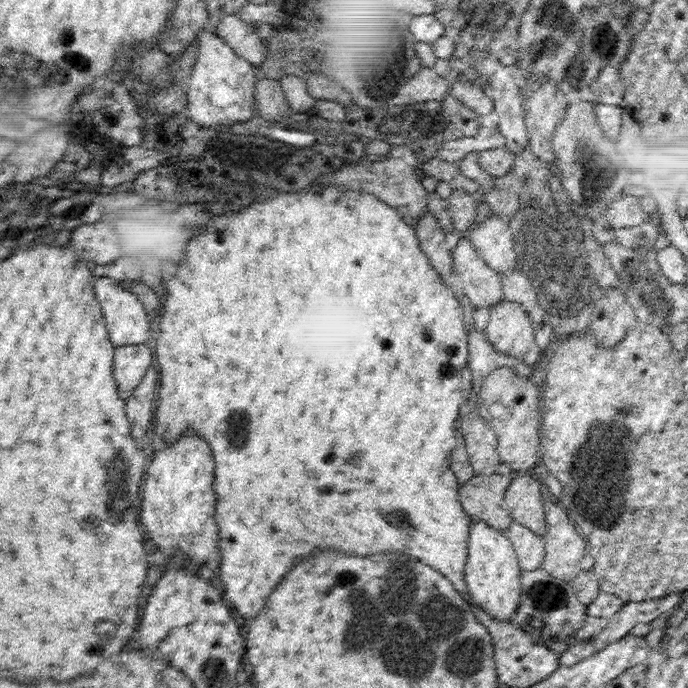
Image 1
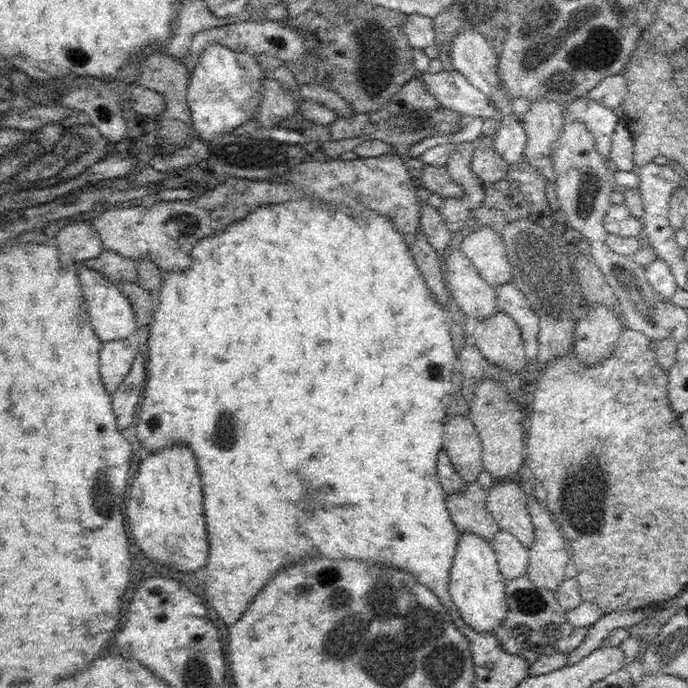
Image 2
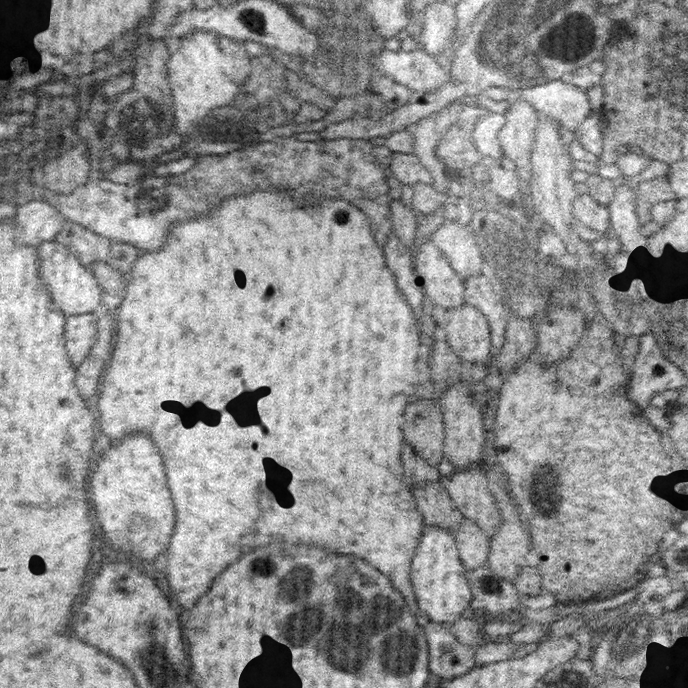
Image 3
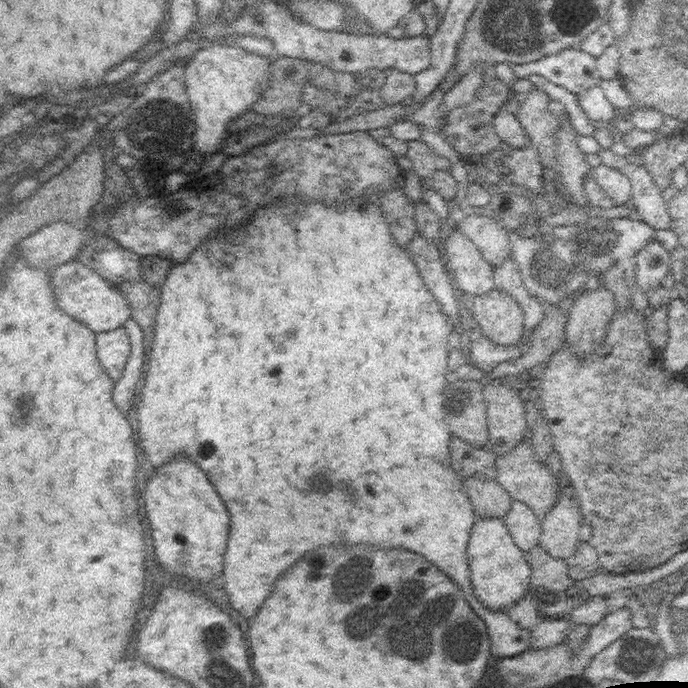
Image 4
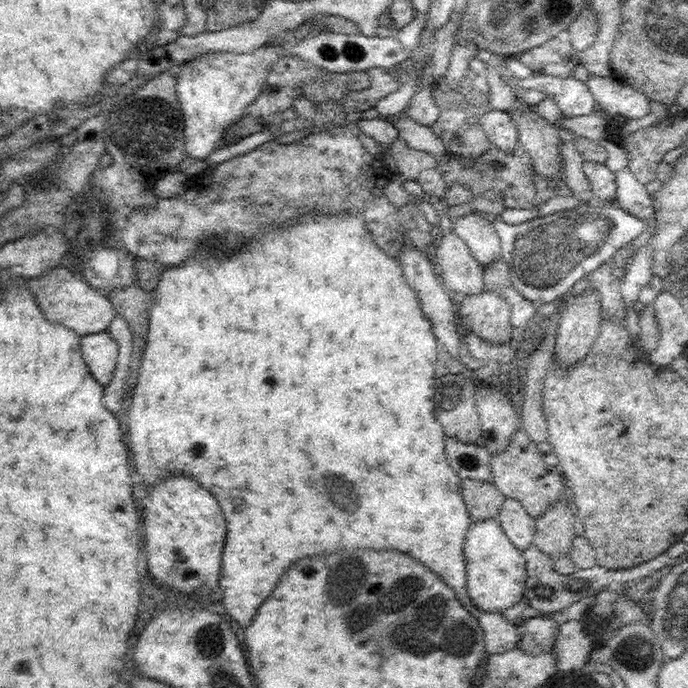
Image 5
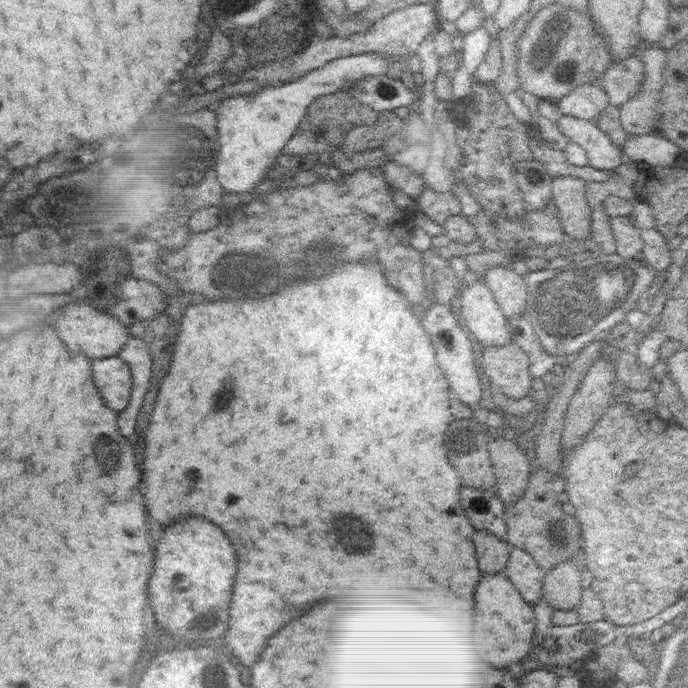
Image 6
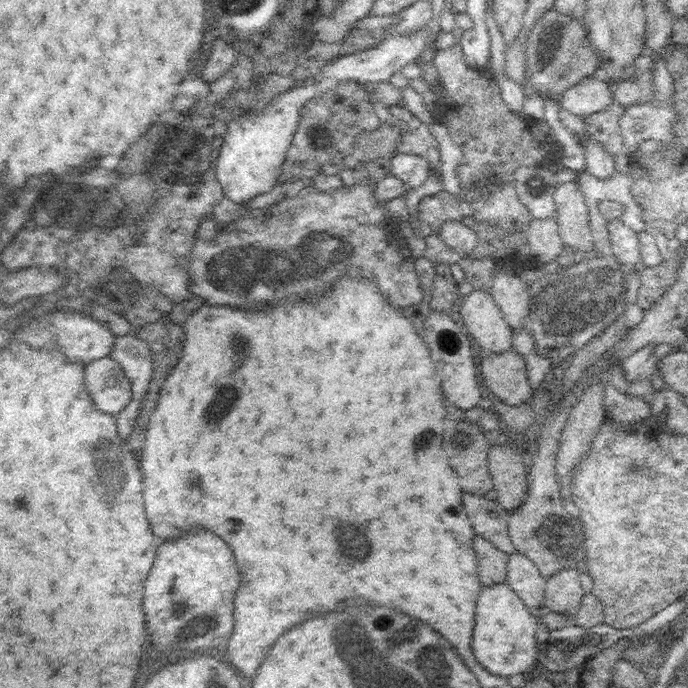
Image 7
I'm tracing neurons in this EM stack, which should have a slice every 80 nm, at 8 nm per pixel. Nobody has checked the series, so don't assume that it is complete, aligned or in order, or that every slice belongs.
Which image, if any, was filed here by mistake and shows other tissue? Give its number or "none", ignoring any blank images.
none

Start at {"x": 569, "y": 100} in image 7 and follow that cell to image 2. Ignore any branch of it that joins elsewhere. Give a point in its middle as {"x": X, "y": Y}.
{"x": 599, "y": 121}

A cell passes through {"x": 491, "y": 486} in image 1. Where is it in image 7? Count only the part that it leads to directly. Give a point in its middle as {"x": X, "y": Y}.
{"x": 492, "y": 563}

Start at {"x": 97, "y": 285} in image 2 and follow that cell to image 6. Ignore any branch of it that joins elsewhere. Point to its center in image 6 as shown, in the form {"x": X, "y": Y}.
{"x": 84, "y": 330}

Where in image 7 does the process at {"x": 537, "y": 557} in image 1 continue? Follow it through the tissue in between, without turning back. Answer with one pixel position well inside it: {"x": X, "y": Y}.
{"x": 525, "y": 580}

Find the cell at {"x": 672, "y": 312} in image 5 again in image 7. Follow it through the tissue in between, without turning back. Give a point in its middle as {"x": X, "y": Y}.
{"x": 677, "y": 370}

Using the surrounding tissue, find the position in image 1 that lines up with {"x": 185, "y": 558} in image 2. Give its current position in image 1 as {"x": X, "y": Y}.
{"x": 202, "y": 564}

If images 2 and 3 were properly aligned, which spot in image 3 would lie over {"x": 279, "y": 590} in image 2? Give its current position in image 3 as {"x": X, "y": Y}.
{"x": 239, "y": 566}

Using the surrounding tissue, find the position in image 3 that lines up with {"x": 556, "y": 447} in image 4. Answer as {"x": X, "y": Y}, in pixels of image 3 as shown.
{"x": 510, "y": 475}

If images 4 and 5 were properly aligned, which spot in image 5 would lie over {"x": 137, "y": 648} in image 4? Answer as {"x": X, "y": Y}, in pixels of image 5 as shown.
{"x": 133, "y": 648}

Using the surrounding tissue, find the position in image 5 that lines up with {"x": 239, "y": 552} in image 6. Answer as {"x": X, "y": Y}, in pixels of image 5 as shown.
{"x": 229, "y": 522}

